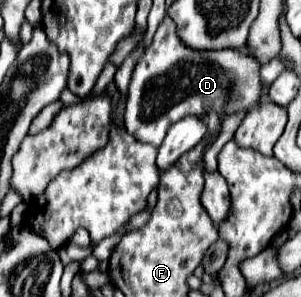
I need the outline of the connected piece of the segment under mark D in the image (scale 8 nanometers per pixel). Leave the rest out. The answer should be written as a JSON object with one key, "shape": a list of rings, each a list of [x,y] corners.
{"shape":[[[169,17],[163,19],[159,25],[151,47],[145,51],[145,55],[137,61],[133,69],[133,77],[129,83],[129,95],[127,95],[127,107],[125,107],[125,129],[129,135],[143,143],[151,143],[159,147],[173,123],[187,115],[207,115],[207,111],[213,107],[217,113],[223,111],[223,103],[229,105],[227,115],[249,109],[257,105],[261,97],[261,77],[255,75],[255,63],[247,59],[247,55],[241,55],[235,49],[223,49],[223,51],[191,51],[183,43],[179,43],[179,37],[175,33],[175,23],[171,23]]]}

